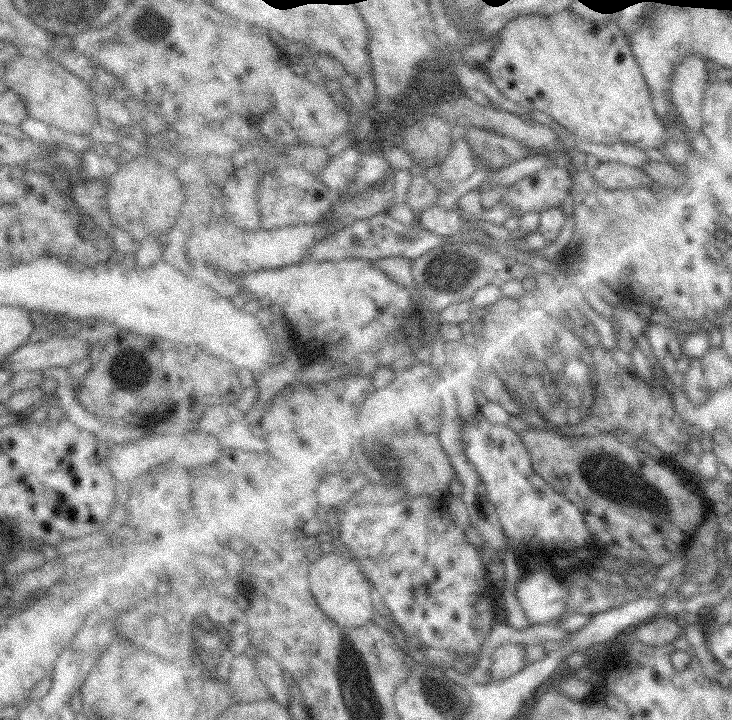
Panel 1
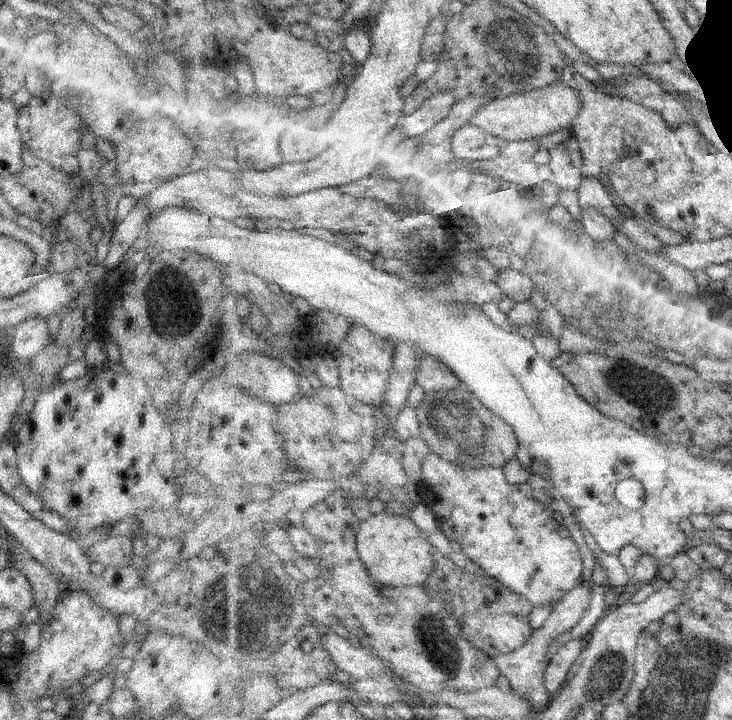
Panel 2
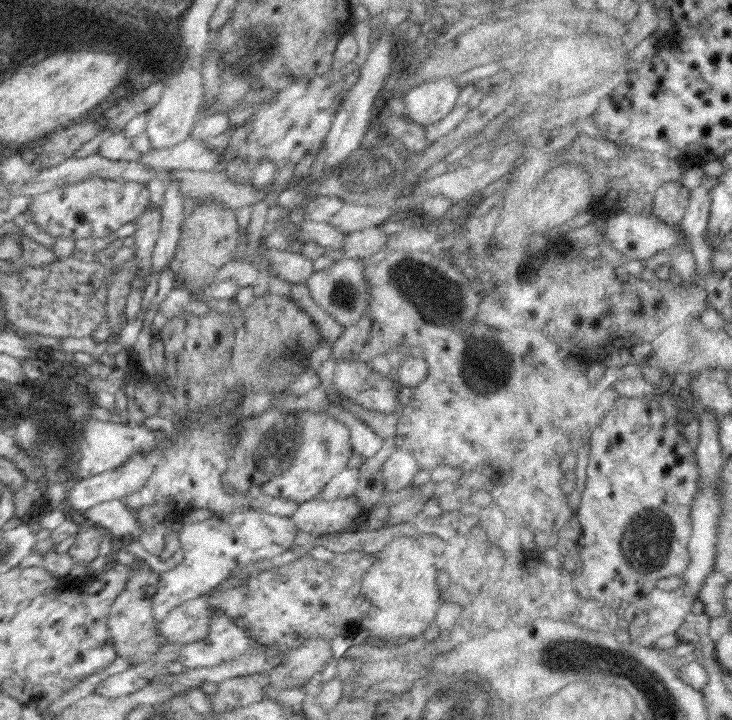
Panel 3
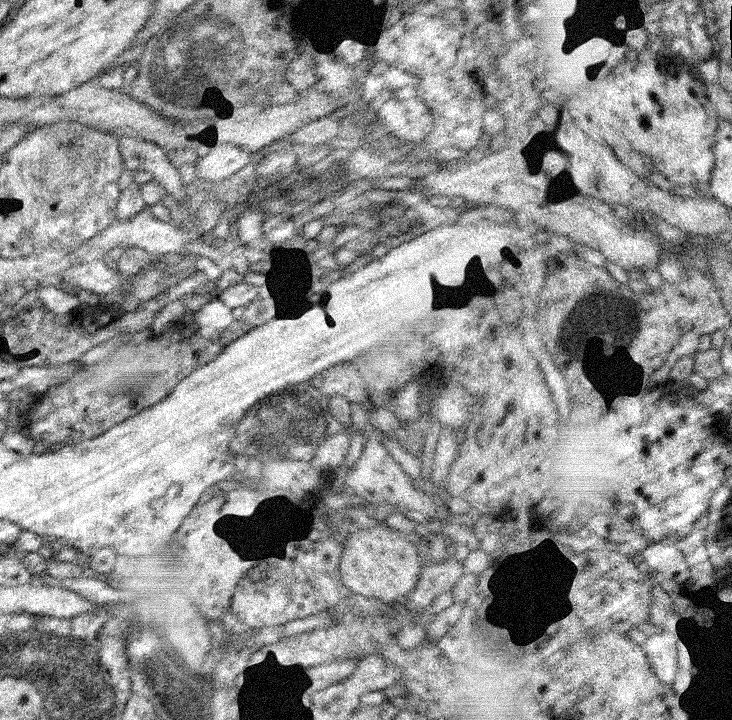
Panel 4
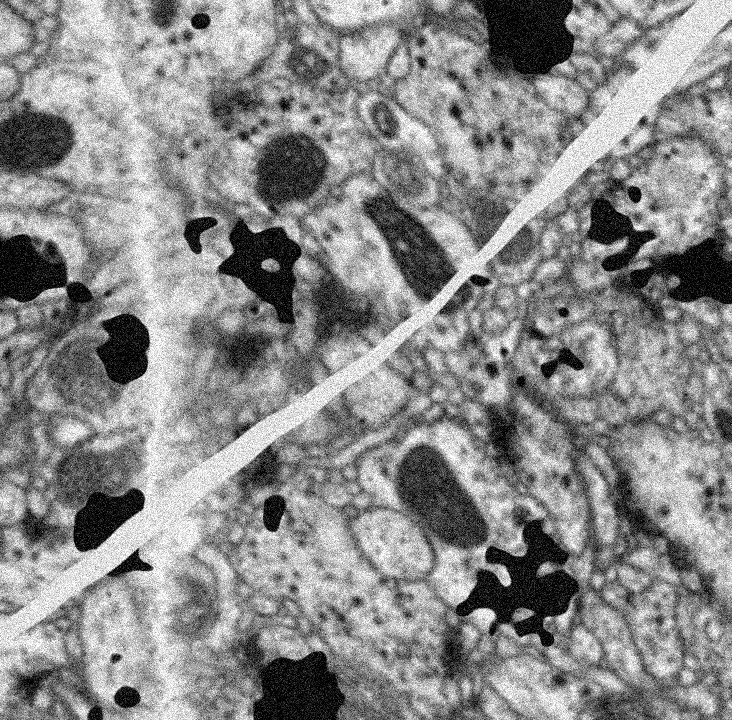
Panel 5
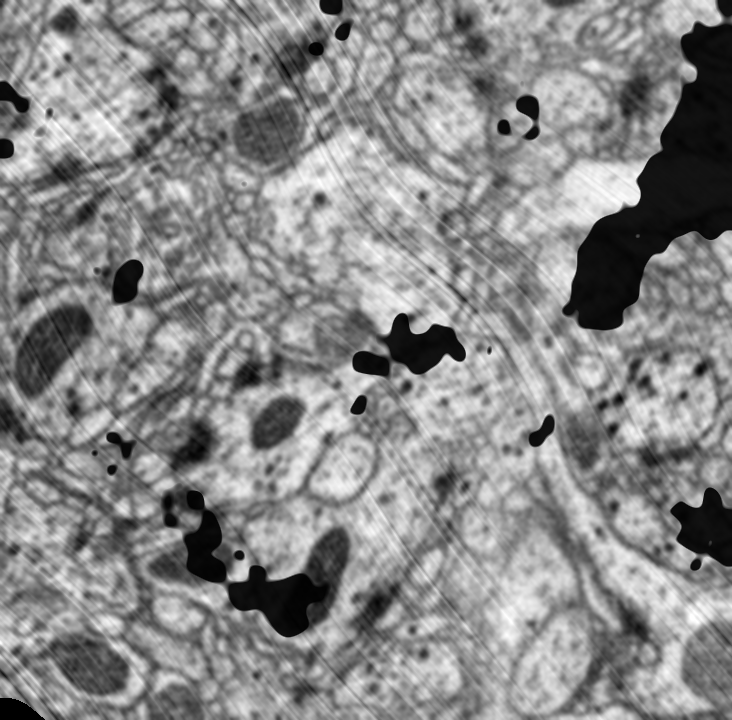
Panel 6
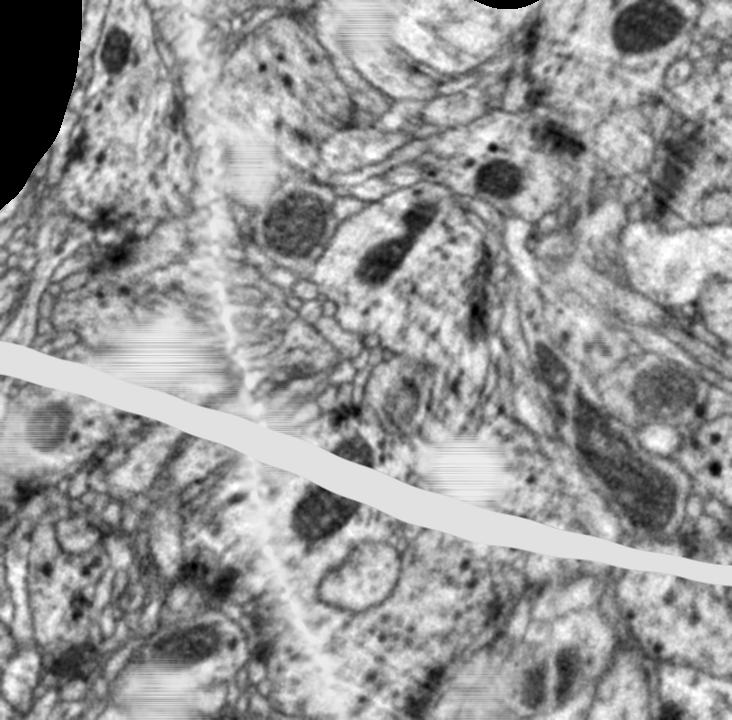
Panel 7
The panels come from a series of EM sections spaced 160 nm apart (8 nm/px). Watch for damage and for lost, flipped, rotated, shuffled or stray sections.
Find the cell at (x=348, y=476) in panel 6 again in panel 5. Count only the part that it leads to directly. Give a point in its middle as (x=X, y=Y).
(x=399, y=550)

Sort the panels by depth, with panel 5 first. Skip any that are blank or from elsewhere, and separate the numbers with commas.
5, 7, 6, 1, 2, 4, 3

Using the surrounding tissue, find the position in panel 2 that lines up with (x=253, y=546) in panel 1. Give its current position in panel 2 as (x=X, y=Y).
(x=305, y=502)

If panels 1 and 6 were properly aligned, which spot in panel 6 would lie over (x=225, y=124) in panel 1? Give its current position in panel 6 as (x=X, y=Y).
(x=493, y=42)

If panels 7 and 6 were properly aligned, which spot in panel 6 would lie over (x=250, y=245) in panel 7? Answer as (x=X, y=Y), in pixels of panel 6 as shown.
(x=212, y=147)

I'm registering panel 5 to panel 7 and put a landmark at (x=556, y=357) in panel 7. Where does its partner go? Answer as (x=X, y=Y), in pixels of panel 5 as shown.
(x=199, y=325)

